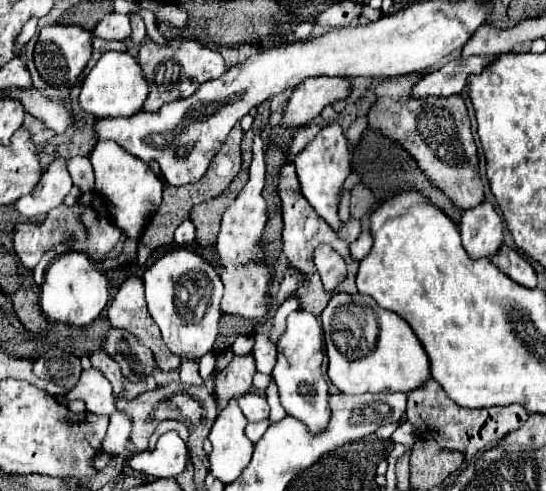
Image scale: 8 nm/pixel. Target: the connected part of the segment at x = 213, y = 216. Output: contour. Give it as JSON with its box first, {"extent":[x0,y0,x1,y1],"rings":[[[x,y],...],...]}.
{"extent":[190,144,252,248],"rings":[[[242,144],[242,170],[236,176],[236,180],[232,180],[232,184],[216,200],[210,200],[210,202],[204,202],[204,204],[198,204],[192,208],[190,220],[196,226],[196,244],[200,244],[202,248],[216,244],[222,214],[236,200],[236,196],[248,182],[250,162],[252,162],[252,144]]]}

